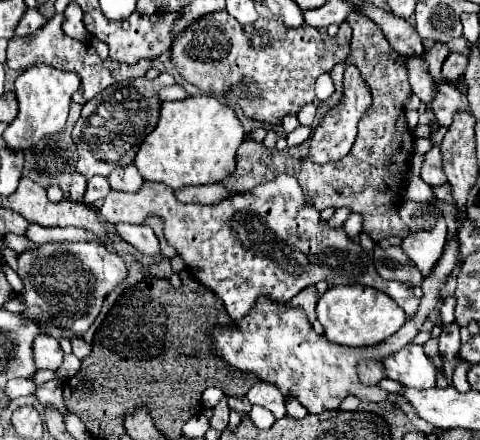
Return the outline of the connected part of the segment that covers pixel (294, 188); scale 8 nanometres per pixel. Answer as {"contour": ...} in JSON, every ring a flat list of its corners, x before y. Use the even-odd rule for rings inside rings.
{"contour":[[282,174,274,182,266,182,256,186,252,192,226,198,218,204,180,204,174,198,172,188,160,182,144,182,144,186,134,194,124,192,110,192,104,198,104,204,100,206,100,214,106,222,118,224,142,224,148,214,156,214,164,220,164,236,166,240,178,250,178,254,186,260,188,270,192,276,196,276,206,288,210,288,226,306,230,318,238,320,246,316,246,312,252,308,254,300,262,294,270,296,278,304,287,304,300,290,304,290,310,284,316,284,320,280,326,280,330,286,334,284,364,284,382,290,390,298,394,298,400,308,404,308,406,316,412,318,418,310,420,300,414,296,412,290,408,290,406,284,384,280,378,276,372,256,362,250,362,246,348,238,342,228,328,228,324,222,318,220,318,210,314,210,310,204,304,202,300,184,288,176]]}

